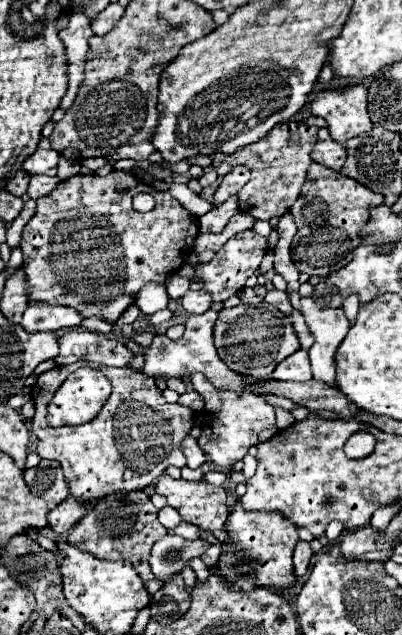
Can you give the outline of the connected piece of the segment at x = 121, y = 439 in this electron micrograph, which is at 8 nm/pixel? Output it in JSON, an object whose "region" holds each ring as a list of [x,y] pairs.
{"region":[[[103,366],[101,372],[111,380],[113,384],[113,394],[109,396],[107,404],[103,406],[103,410],[99,412],[99,416],[95,420],[91,420],[89,424],[83,426],[59,426],[53,428],[47,422],[47,406],[49,400],[53,398],[53,392],[59,388],[62,380],[59,379],[61,368],[53,368],[46,371],[45,374],[37,376],[35,386],[31,388],[31,398],[35,402],[35,416],[33,416],[33,432],[39,438],[37,444],[37,454],[41,458],[47,460],[57,460],[63,468],[65,474],[65,482],[69,486],[69,492],[75,500],[79,502],[97,502],[109,494],[117,494],[117,492],[133,492],[133,490],[143,490],[149,484],[153,484],[169,466],[179,466],[183,468],[187,464],[185,454],[181,450],[181,442],[185,436],[189,436],[191,428],[193,428],[193,416],[195,412],[187,406],[181,404],[169,404],[161,390],[155,386],[155,380],[149,380],[149,376],[141,374],[141,372],[133,372],[131,368],[107,368]]]}

